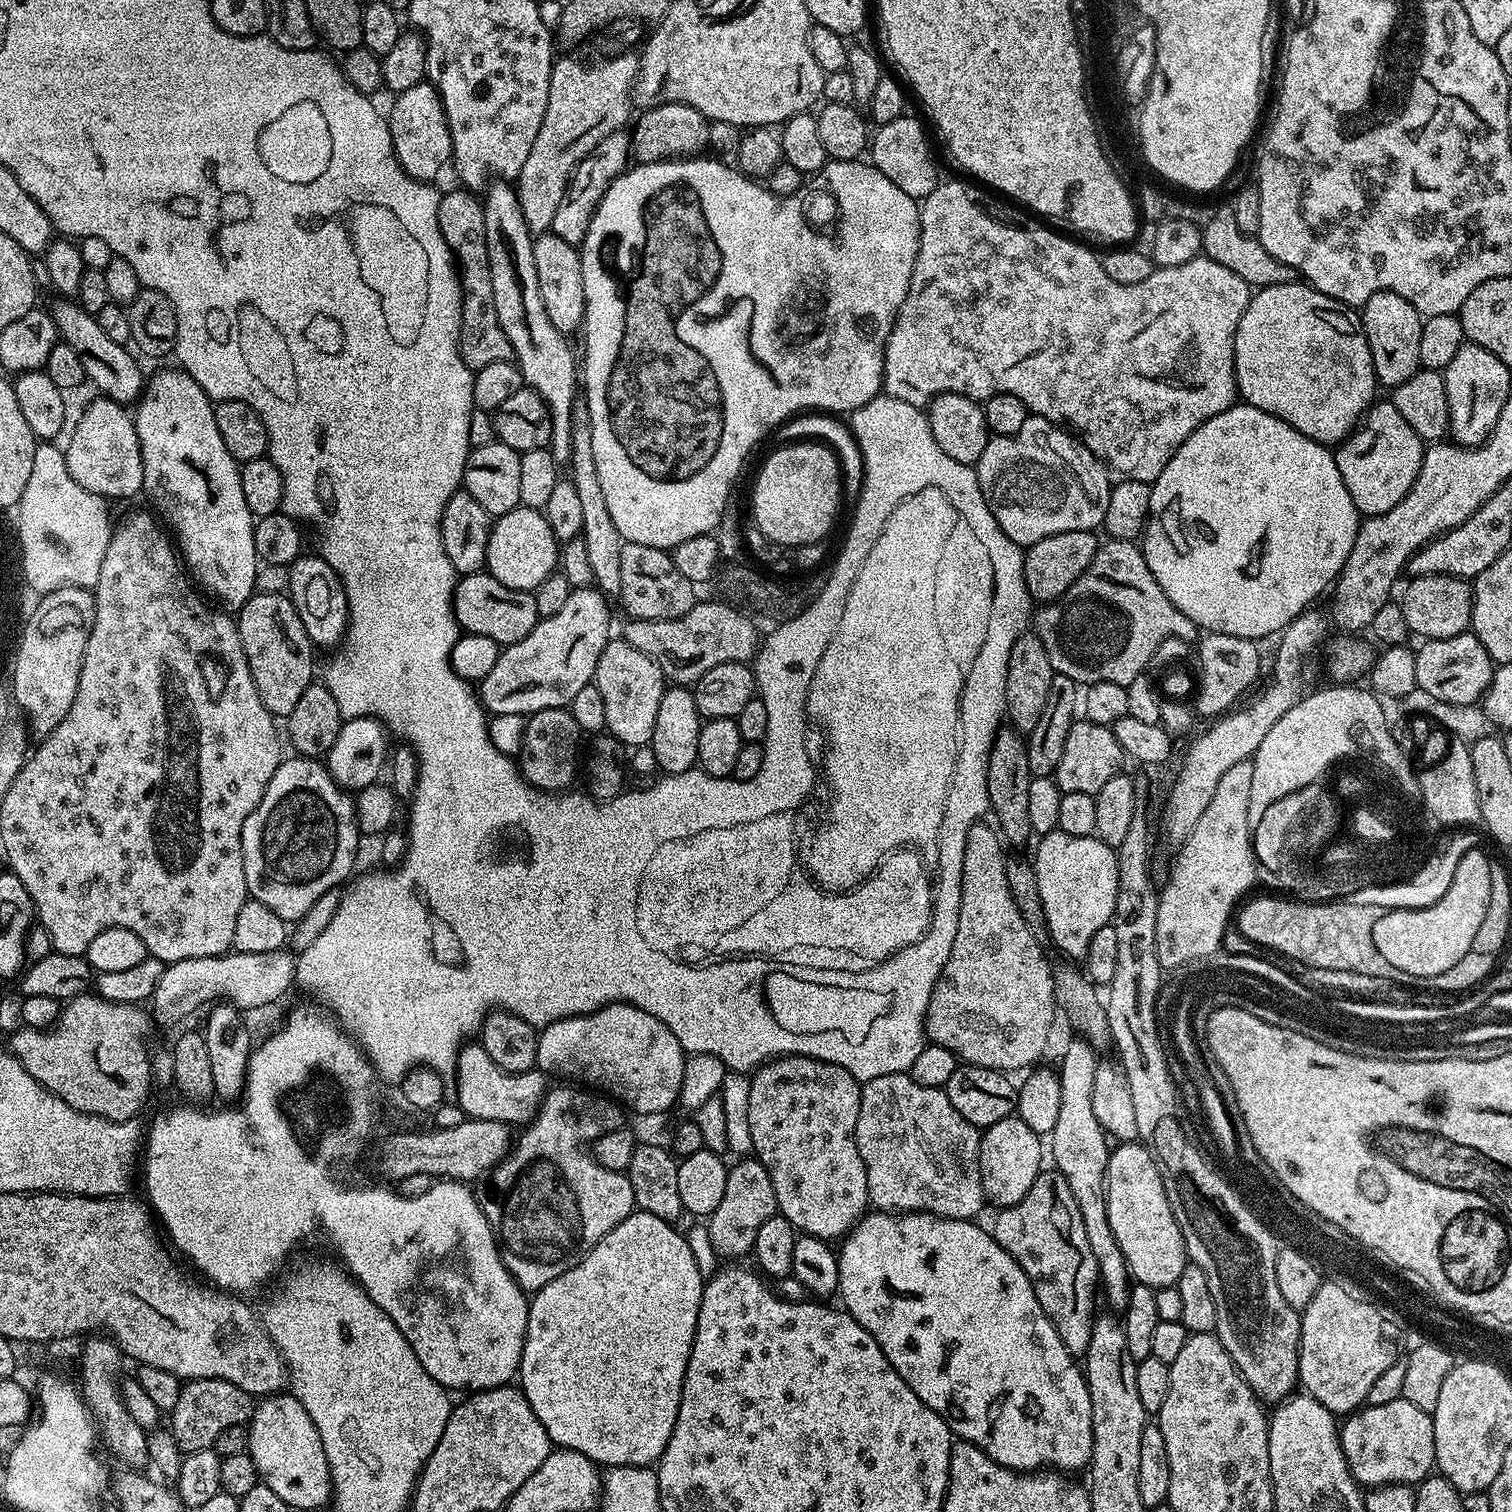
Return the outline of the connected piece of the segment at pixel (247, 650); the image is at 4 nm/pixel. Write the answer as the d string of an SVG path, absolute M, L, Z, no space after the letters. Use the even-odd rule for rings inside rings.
M256 592L239 608L236 628L240 632L242 650L246 654L258 698L262 698L262 706L266 706L273 717L287 718L298 698L302 698L302 690L306 690L314 680L314 645L306 634L306 626L302 626L302 618L298 618L298 610L292 605L292 597Z

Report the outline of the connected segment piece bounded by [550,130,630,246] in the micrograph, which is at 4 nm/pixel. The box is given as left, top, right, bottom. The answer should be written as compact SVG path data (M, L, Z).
M621 130L602 138L602 142L598 142L598 146L590 150L587 158L572 173L562 203L558 205L558 210L554 213L554 222L550 229L553 234L562 238L562 242L570 242L577 246L583 245L592 215L596 212L596 207L600 205L604 191L611 186L613 180L625 172L629 164L630 136L627 131Z

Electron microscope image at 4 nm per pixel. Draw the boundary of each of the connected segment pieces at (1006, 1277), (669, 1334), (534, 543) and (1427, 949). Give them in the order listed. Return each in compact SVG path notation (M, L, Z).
M879 1210L869 1211L843 1237L839 1245L841 1248L838 1248L838 1296L844 1299L843 1311L853 1316L858 1326L862 1326L862 1330L866 1330L874 1338L874 1342L878 1342L892 1369L903 1378L906 1386L910 1386L910 1390L914 1390L914 1394L918 1394L918 1398L922 1398L926 1406L930 1406L930 1410L934 1410L934 1414L942 1417L953 1437L969 1440L990 1458L994 1458L994 1462L998 1462L1003 1468L1012 1468L1015 1472L1059 1470L1064 1474L1076 1474L1072 1472L1079 1468L1087 1469L1091 1465L1094 1446L1090 1390L1084 1380L1081 1365L1066 1350L1066 1346L1062 1346L1062 1338L1058 1338L1054 1322L1050 1322L1050 1318L1042 1310L1034 1294L1034 1286L1022 1266L1018 1266L1015 1258L1006 1254L1002 1246L998 1246L987 1227L979 1228L978 1225L979 1223L971 1220L955 1220L929 1212L893 1214Z
M633 1210L625 1220L618 1222L614 1230L606 1233L580 1259L578 1266L566 1270L566 1274L558 1274L554 1282L536 1291L528 1305L528 1325L520 1359L518 1387L530 1402L534 1414L538 1414L538 1422L542 1422L546 1434L552 1439L556 1448L569 1448L575 1452L581 1452L598 1466L608 1468L647 1468L659 1461L660 1455L666 1450L666 1442L670 1442L670 1434L678 1418L684 1375L686 1366L690 1362L690 1350L694 1346L698 1310L705 1283L706 1277L698 1270L698 1262L694 1262L694 1254L690 1254L687 1235L683 1231L679 1232L676 1226L667 1220L649 1212Z
M521 506L493 519L490 542L486 548L486 571L498 578L502 586L532 592L557 571L560 549L561 545L554 530L550 530L550 522L546 522L543 511Z
M1477 846L1455 857L1454 878L1450 878L1450 886L1438 902L1425 908L1388 910L1377 922L1375 943L1380 944L1380 954L1398 965L1399 973L1440 972L1440 968L1448 968L1452 960L1460 960L1460 952L1468 948L1472 932L1482 927L1486 906L1490 906L1490 866L1494 860L1482 849Z

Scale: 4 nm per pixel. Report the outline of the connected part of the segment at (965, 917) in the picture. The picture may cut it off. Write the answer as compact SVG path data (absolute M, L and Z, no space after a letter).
M988 822L970 826L970 834L966 834L958 934L954 937L950 958L946 958L946 966L930 994L924 1030L931 1043L946 1046L946 1050L953 1052L964 1064L977 1064L979 1068L995 1068L997 1072L1012 1074L1015 1068L1028 1070L1037 1063L1035 1060L1043 1054L1048 1044L1052 1011L1057 1011L1058 1005L1053 967L1048 966L1047 958L1040 953L1037 933L1023 921L1007 884L1004 865L1006 850L1002 837L991 823L984 823Z

